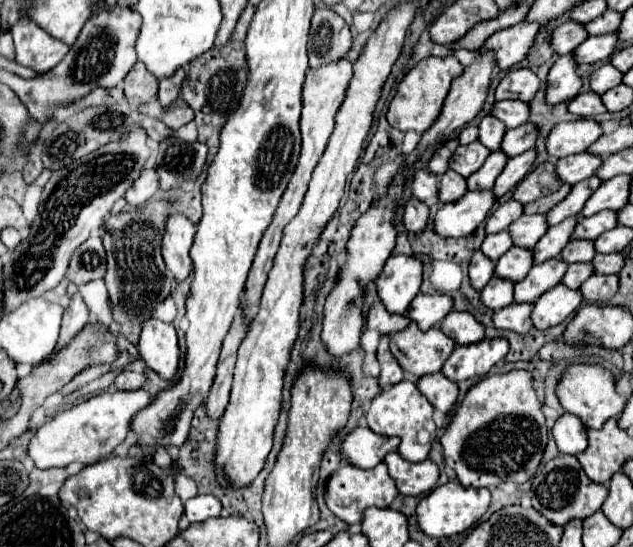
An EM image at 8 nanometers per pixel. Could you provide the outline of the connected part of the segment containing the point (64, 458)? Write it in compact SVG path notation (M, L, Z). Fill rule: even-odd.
M145 389L113 391L113 393L107 391L97 397L91 397L63 411L55 419L47 421L43 427L39 427L29 443L27 455L33 459L35 467L39 469L67 467L73 461L79 461L83 465L95 463L113 453L113 449L127 437L133 415L143 407L147 407L149 403L151 403L151 395Z

